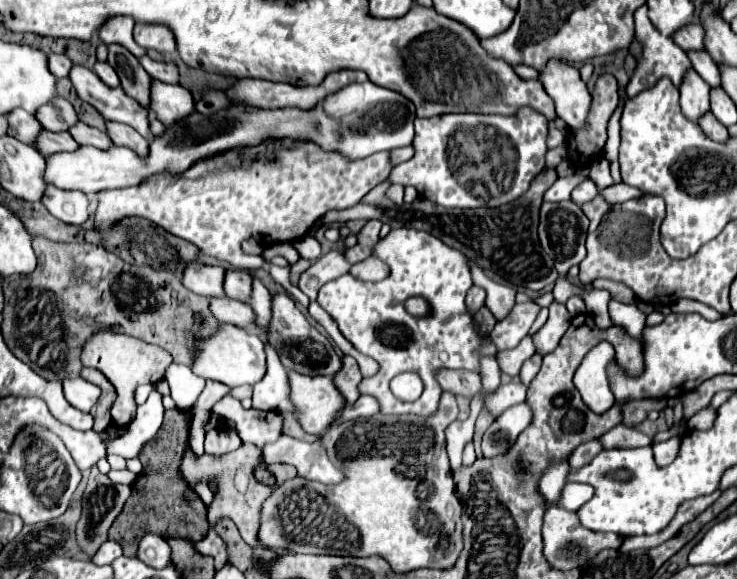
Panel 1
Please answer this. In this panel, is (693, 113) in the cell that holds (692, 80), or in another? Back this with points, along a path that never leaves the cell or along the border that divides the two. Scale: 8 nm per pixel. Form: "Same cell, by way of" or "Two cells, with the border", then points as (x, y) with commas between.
Same cell, by way of (694, 108)

